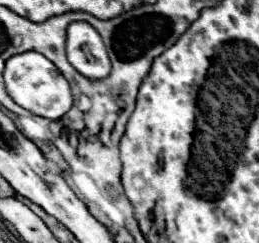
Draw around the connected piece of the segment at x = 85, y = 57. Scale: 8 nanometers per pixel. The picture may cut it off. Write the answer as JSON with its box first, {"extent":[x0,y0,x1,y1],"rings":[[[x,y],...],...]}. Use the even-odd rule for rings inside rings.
{"extent":[67,23,111,79],"rings":[[[71,23],[67,27],[67,59],[87,79],[105,79],[111,71],[105,45],[99,33],[87,23]]]}

